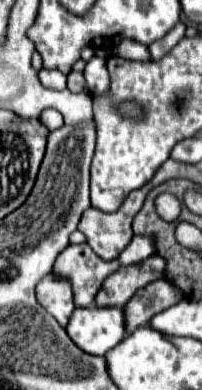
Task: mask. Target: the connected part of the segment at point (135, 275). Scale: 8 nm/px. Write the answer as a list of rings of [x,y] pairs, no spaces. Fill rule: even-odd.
[[[152,255],[136,265],[122,265],[104,281],[94,303],[98,307],[124,307],[138,289],[162,279],[164,271],[166,261],[160,255]]]

